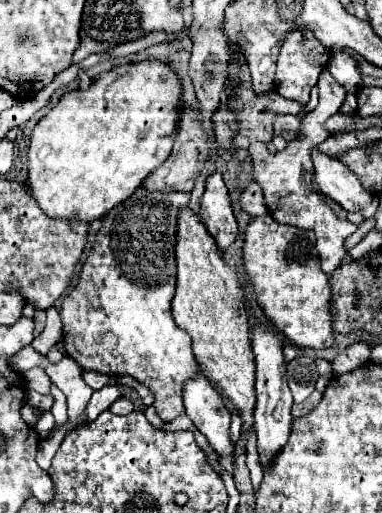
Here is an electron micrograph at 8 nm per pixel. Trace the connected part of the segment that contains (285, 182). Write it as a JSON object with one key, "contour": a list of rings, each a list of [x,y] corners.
{"contour":[[[324,69],[318,79],[318,95],[320,95],[318,105],[314,111],[310,111],[302,119],[300,135],[296,141],[290,141],[282,151],[274,153],[274,155],[266,149],[264,143],[252,143],[248,147],[248,151],[252,157],[252,177],[264,189],[264,199],[270,209],[270,215],[280,223],[312,229],[318,237],[318,253],[320,253],[322,271],[330,275],[346,257],[344,239],[350,237],[358,227],[350,223],[348,219],[338,219],[336,213],[328,207],[328,203],[322,199],[322,195],[314,191],[314,185],[312,185],[314,167],[312,167],[310,153],[318,143],[322,143],[320,139],[326,139],[330,135],[324,129],[324,123],[328,121],[328,117],[332,117],[334,113],[340,111],[344,97],[346,97],[346,89],[334,77],[330,77],[330,73]]]}

